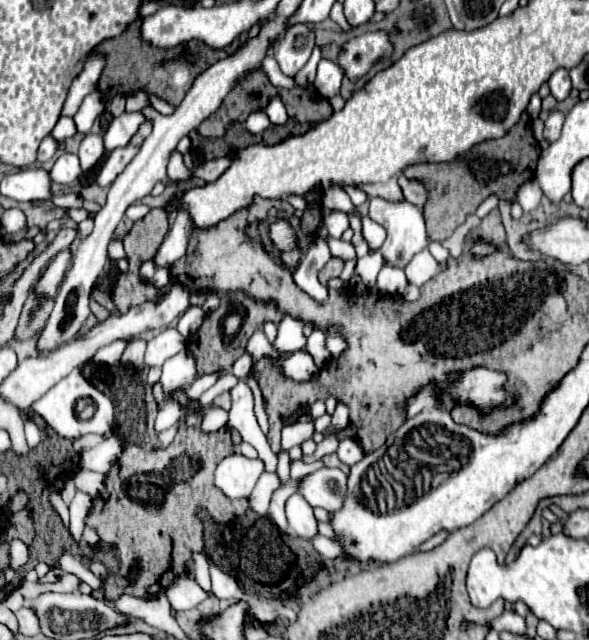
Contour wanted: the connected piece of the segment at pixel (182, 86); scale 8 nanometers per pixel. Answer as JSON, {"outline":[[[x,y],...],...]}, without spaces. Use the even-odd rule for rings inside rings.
{"outline":[[[137,19],[119,37],[107,39],[99,45],[99,49],[107,55],[107,65],[105,65],[103,75],[99,79],[99,91],[105,95],[111,95],[111,93],[113,95],[115,93],[129,95],[129,93],[147,89],[149,93],[165,99],[173,107],[177,107],[177,103],[181,103],[181,99],[187,95],[189,87],[193,85],[193,79],[197,79],[197,75],[201,75],[201,71],[205,71],[205,67],[211,67],[213,63],[236,52],[245,40],[255,37],[260,31],[260,26],[254,25],[251,31],[243,33],[229,47],[223,50],[213,49],[213,51],[227,51],[227,53],[213,53],[203,41],[195,41],[195,39],[189,43],[181,43],[177,47],[171,47],[171,49],[153,47],[141,39],[139,27],[141,27],[141,23]],[[183,71],[187,71],[187,77]]]}

